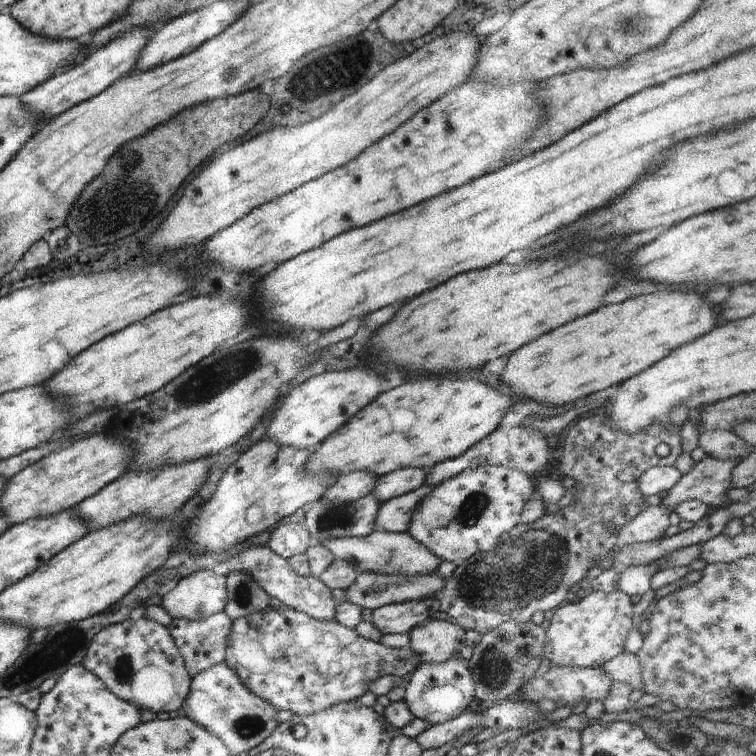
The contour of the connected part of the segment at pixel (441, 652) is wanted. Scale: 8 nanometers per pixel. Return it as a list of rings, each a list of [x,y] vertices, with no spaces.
[[[424,620],[422,626],[415,626],[409,633],[411,649],[422,663],[441,663],[448,660],[465,644],[465,630],[457,624],[437,620]]]

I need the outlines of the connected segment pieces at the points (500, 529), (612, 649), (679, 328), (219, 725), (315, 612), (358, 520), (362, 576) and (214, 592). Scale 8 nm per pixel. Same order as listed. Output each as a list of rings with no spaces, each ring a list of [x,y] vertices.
[[[489,464],[477,466],[475,469],[464,469],[460,474],[433,487],[432,492],[421,500],[412,513],[408,533],[432,554],[459,566],[476,553],[491,551],[500,542],[500,536],[505,536],[520,522],[523,506],[534,490],[536,489],[530,477],[518,469]]]
[[[620,590],[604,594],[593,591],[586,597],[569,598],[560,605],[550,618],[546,631],[543,658],[548,658],[552,667],[595,668],[625,652],[625,640],[634,629],[632,623],[632,598]]]
[[[654,292],[648,296],[638,296],[632,300],[626,300],[622,304],[604,306],[596,312],[586,314],[584,318],[578,318],[570,324],[564,324],[534,342],[518,348],[502,374],[502,381],[509,384],[513,396],[534,400],[539,405],[564,406],[572,404],[574,400],[586,398],[588,394],[600,392],[610,386],[618,386],[620,382],[640,374],[660,358],[670,354],[675,348],[688,344],[703,334],[710,332],[717,322],[717,306],[703,302],[702,296],[698,294],[682,294],[682,292]]]
[[[225,662],[191,677],[190,692],[184,700],[184,714],[199,727],[217,736],[231,755],[248,752],[268,738],[278,726],[278,711],[268,701],[252,694]]]
[[[267,544],[261,547],[252,545],[227,561],[230,571],[248,573],[270,597],[278,598],[285,604],[285,608],[306,612],[316,620],[329,621],[335,618],[338,601],[332,596],[332,589],[311,574],[307,577],[296,574],[287,559],[276,554]]]
[[[370,493],[340,508],[324,498],[310,505],[303,523],[313,542],[320,542],[325,538],[368,536],[376,530],[375,518],[381,503]]]
[[[369,572],[357,573],[355,581],[345,590],[345,600],[358,605],[361,609],[370,608],[370,610],[376,610],[390,603],[417,601],[423,598],[439,596],[440,591],[444,588],[445,582],[446,578],[442,577],[438,572],[413,577],[381,575]]]
[[[202,569],[180,579],[159,604],[173,619],[199,621],[225,610],[227,586],[224,575]]]

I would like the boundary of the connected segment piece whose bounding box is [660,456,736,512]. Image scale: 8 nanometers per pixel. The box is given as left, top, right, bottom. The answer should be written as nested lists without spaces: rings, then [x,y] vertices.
[[[710,456],[703,458],[690,472],[682,475],[682,478],[668,491],[668,495],[661,500],[660,505],[664,505],[670,512],[673,512],[680,503],[692,499],[705,502],[711,510],[724,505],[728,502],[726,491],[731,488],[732,469],[735,465],[736,462],[730,459],[723,461]]]

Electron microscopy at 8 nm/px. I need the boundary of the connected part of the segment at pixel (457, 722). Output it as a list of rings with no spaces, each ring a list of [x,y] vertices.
[[[464,712],[445,723],[430,726],[428,730],[421,732],[415,739],[424,751],[429,748],[440,748],[446,742],[457,739],[461,734],[474,727],[486,728],[487,726],[483,712],[475,714]]]

